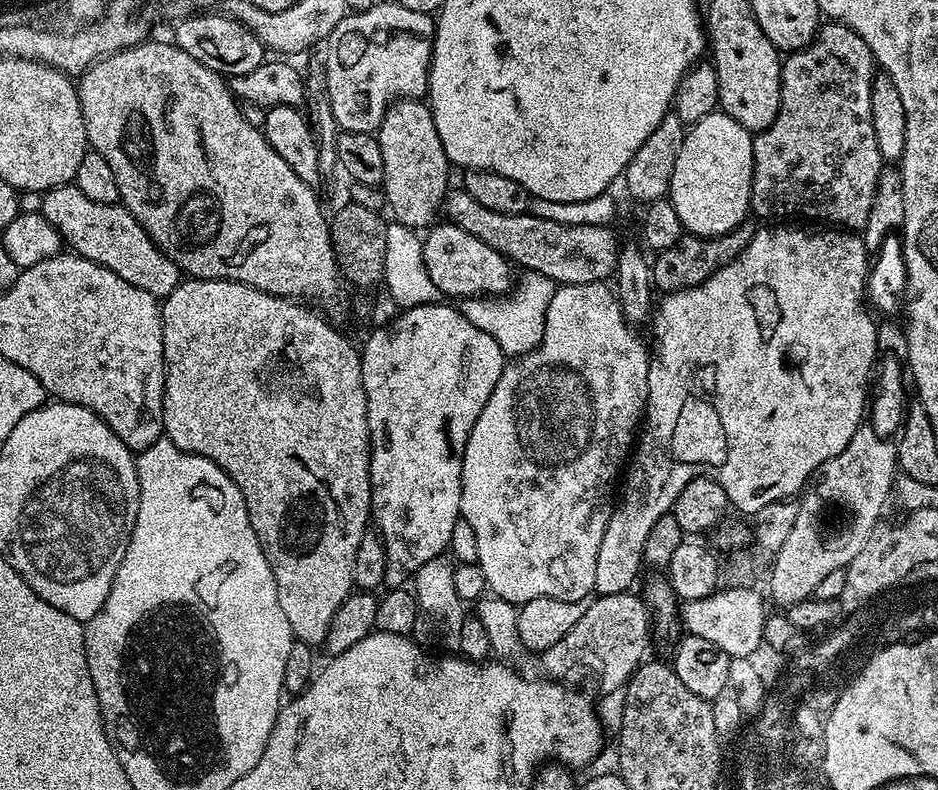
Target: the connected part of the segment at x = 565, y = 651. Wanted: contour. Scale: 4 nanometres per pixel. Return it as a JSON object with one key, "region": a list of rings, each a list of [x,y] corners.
{"region":[[[627,592],[622,595],[599,595],[593,599],[588,611],[570,628],[567,636],[543,653],[542,660],[549,671],[547,673],[558,680],[569,679],[568,676],[574,672],[588,674],[598,680],[603,691],[624,686],[645,659],[644,654],[650,636],[650,628],[646,620],[646,618],[648,619],[647,605],[639,595],[634,596],[633,594]]]}

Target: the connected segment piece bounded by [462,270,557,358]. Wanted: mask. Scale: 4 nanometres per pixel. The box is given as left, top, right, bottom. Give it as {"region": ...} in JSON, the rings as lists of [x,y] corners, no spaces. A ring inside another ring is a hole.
{"region":[[[528,270],[523,274],[525,276],[521,280],[519,277],[518,280],[519,284],[521,282],[520,289],[518,289],[518,284],[515,291],[503,298],[473,299],[468,302],[473,302],[473,304],[463,305],[462,308],[464,316],[468,320],[472,320],[474,326],[478,326],[482,330],[486,330],[486,334],[496,337],[498,346],[508,358],[525,356],[527,352],[533,352],[540,345],[540,341],[544,338],[544,323],[546,322],[548,307],[557,290],[557,285],[553,283],[551,278],[540,272]]]}

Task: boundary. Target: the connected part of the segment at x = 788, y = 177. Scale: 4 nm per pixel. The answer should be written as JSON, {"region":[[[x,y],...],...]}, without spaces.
{"region":[[[828,22],[821,27],[804,48],[797,52],[789,52],[783,57],[780,65],[780,110],[772,125],[763,128],[752,137],[754,150],[754,178],[752,179],[752,198],[754,212],[760,216],[809,216],[812,220],[829,220],[829,225],[839,226],[844,230],[860,230],[870,218],[870,210],[874,206],[876,187],[882,171],[882,157],[878,150],[878,138],[874,138],[874,122],[870,110],[870,94],[872,93],[872,48],[869,41],[850,26],[839,22]]]}

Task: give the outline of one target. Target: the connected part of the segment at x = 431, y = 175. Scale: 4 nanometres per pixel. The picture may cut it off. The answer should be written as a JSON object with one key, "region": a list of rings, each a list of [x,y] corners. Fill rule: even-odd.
{"region":[[[420,98],[397,99],[389,106],[384,121],[380,123],[378,139],[384,167],[382,191],[384,190],[384,200],[392,211],[391,219],[415,230],[427,229],[441,215],[444,195],[450,190],[448,155],[442,146],[442,138],[438,138],[438,126],[434,126],[431,107]]]}

